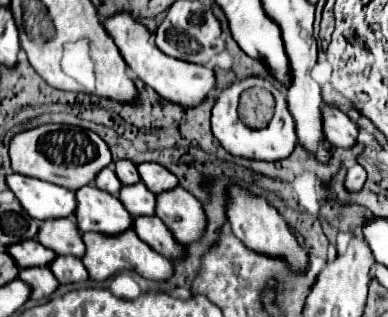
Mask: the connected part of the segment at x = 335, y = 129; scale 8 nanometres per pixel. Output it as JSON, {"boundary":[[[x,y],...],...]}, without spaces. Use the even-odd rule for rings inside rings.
{"boundary":[[[323,103],[321,121],[323,121],[323,137],[333,147],[351,147],[355,143],[359,127],[337,107]]]}

